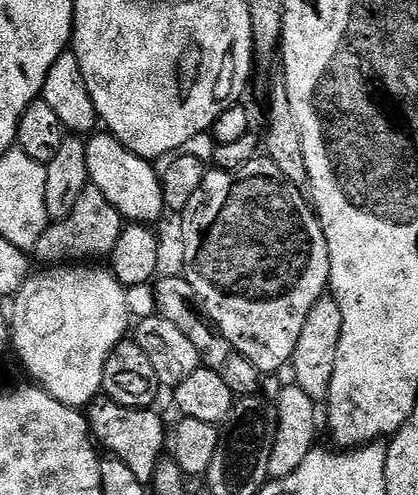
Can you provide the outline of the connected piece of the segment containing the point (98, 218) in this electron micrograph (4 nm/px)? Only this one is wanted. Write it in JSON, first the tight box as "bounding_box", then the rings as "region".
{"bounding_box":[36,185,125,260],"region":[[[89,185],[78,196],[78,204],[74,204],[74,212],[60,222],[52,222],[44,230],[44,235],[36,242],[36,254],[40,258],[60,258],[56,260],[96,260],[107,259],[111,255],[114,244],[118,244],[118,236],[124,231],[125,219],[120,213],[98,192],[98,188]]]}

